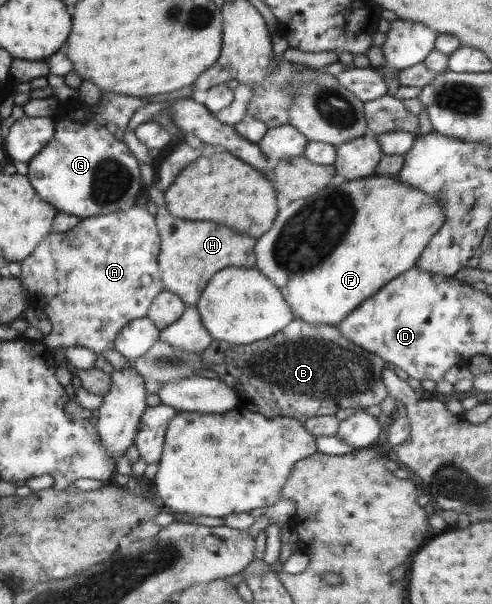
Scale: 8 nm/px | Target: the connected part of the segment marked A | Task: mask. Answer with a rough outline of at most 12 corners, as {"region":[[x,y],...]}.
{"region":[[147,206],[81,218],[21,263],[48,349],[114,347],[165,290]]}

